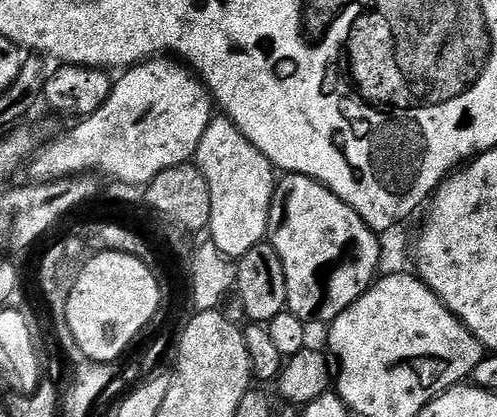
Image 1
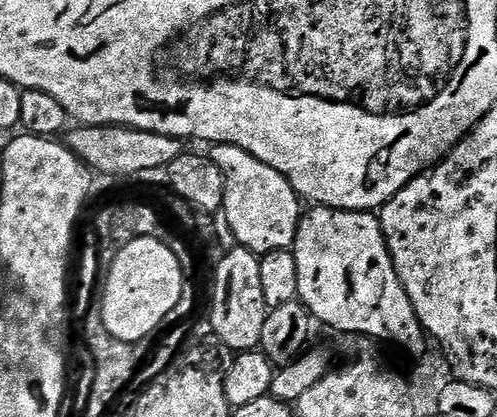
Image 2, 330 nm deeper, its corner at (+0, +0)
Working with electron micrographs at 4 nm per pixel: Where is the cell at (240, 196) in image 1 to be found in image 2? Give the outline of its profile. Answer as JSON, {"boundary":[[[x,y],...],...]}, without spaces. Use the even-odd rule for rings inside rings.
{"boundary":[[[233,144],[211,145],[210,155],[224,175],[226,194],[223,208],[237,245],[257,254],[291,248],[298,234],[302,200],[287,178]]]}

